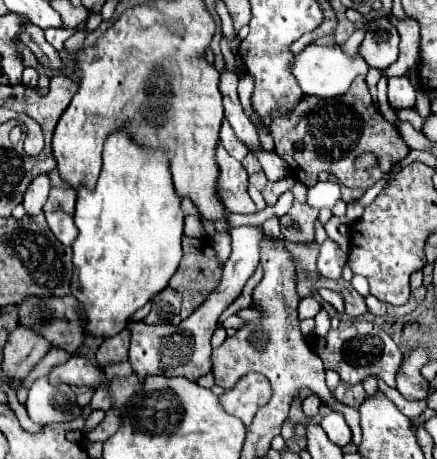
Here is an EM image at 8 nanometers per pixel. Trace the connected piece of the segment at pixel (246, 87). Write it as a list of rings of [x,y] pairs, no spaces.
[[[248,73],[243,74],[243,76],[238,81],[238,95],[240,102],[243,106],[245,114],[248,118],[253,121],[255,124],[262,124],[262,120],[259,118],[252,117],[252,109],[251,109],[251,102],[250,98],[253,93],[254,89],[254,79]]]

